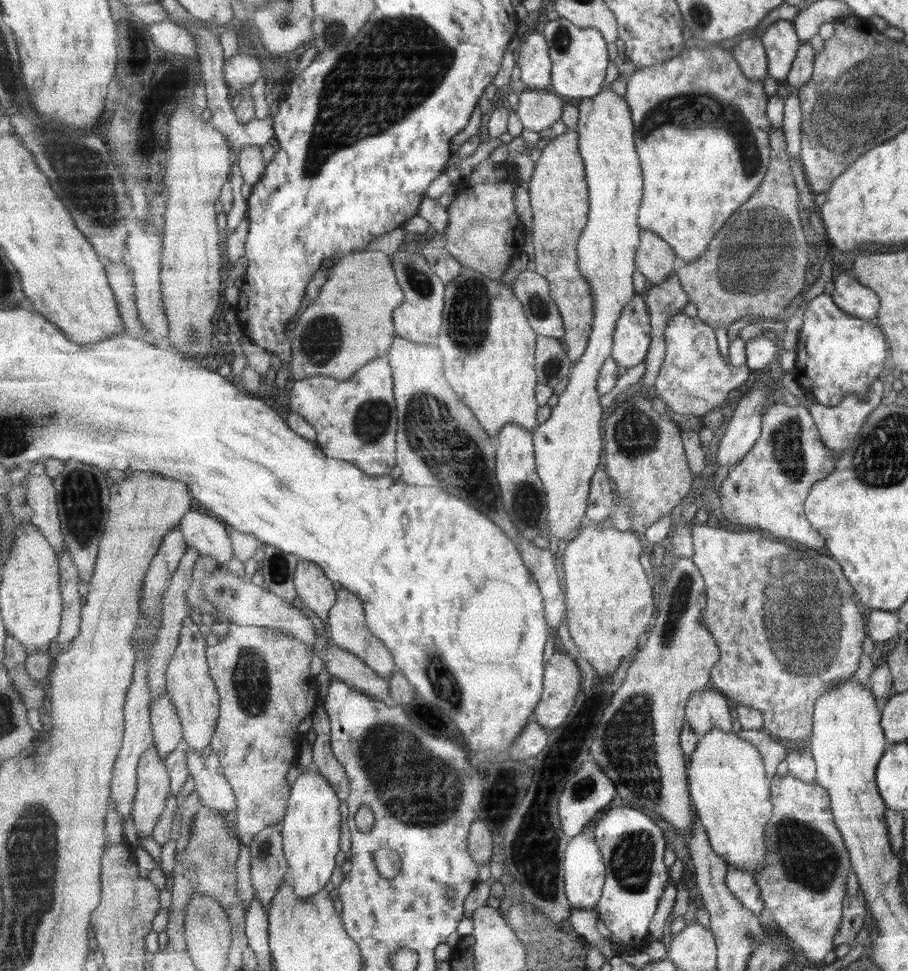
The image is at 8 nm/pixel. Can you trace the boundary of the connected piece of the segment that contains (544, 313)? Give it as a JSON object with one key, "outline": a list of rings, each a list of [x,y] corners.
{"outline":[[[526,270],[517,276],[513,289],[524,303],[528,318],[538,335],[564,340],[567,326],[559,303],[551,294],[550,280],[537,270]]]}

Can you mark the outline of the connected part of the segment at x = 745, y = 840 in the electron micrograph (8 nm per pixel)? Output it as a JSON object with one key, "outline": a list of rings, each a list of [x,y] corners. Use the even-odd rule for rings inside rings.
{"outline":[[[714,727],[699,737],[696,753],[689,759],[688,774],[695,803],[695,814],[699,816],[704,826],[703,830],[711,850],[731,868],[742,869],[753,874],[761,870],[765,856],[763,836],[766,822],[772,815],[772,802],[770,802],[768,778],[759,749],[747,739],[740,738],[738,734],[726,733]]]}

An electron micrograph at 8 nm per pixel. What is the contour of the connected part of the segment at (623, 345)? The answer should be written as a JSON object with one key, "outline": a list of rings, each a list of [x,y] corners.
{"outline":[[[645,294],[634,297],[620,317],[613,358],[627,370],[646,362],[653,343],[653,322]]]}

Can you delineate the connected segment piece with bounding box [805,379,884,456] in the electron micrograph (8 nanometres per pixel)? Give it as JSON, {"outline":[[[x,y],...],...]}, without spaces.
{"outline":[[[874,380],[868,388],[865,398],[859,398],[856,394],[844,396],[844,399],[836,406],[827,407],[820,403],[808,403],[805,405],[816,426],[818,435],[826,447],[832,449],[836,456],[842,455],[844,448],[852,444],[852,438],[858,435],[860,428],[864,425],[871,412],[880,405],[883,399],[884,384],[882,380]]]}

